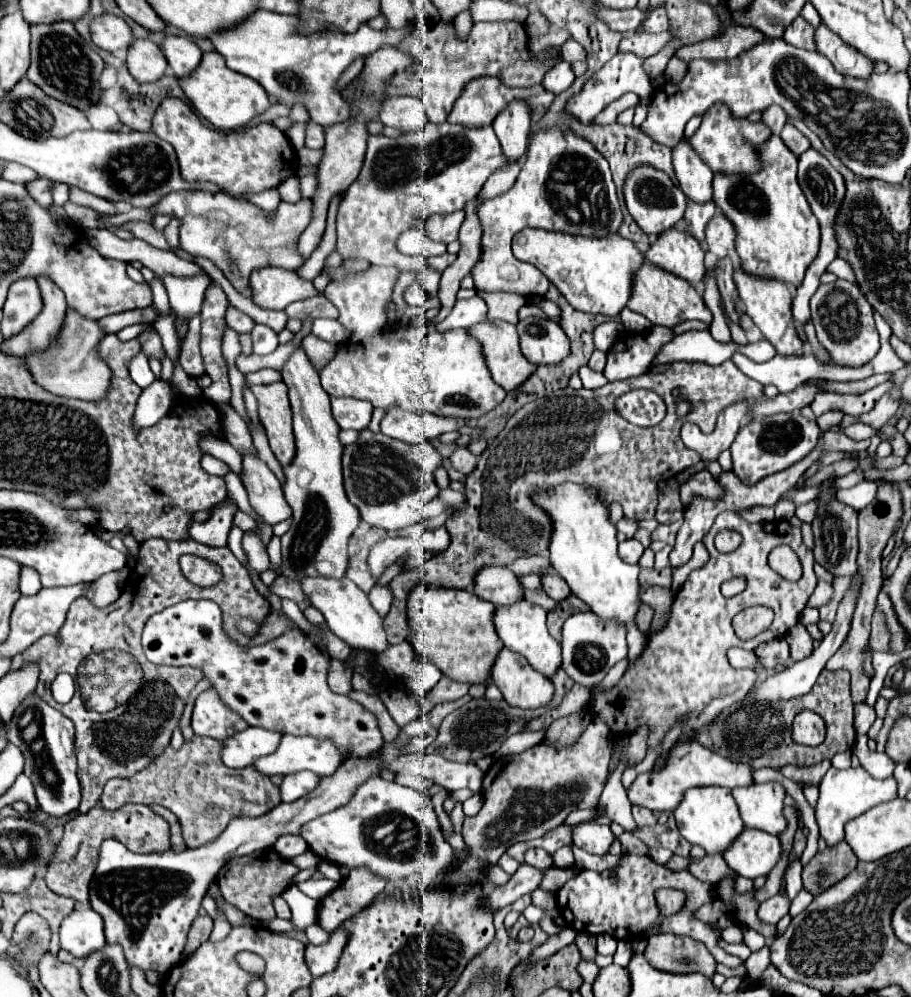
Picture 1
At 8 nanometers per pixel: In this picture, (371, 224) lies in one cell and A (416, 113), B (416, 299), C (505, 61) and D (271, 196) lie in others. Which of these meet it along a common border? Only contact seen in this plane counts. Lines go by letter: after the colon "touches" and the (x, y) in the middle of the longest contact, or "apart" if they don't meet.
A: touches (416, 132)
B: touches (422, 288)
C: touches (437, 123)
D: apart

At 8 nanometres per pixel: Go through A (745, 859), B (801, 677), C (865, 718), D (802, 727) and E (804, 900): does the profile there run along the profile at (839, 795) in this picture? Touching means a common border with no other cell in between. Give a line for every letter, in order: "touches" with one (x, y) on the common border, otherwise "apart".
A: apart
B: apart
C: apart
D: apart
E: apart

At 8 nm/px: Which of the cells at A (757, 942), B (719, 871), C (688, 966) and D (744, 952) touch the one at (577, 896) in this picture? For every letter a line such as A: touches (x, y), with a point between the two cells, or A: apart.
A: touches (741, 933)
B: touches (698, 878)
C: touches (695, 940)
D: touches (726, 951)

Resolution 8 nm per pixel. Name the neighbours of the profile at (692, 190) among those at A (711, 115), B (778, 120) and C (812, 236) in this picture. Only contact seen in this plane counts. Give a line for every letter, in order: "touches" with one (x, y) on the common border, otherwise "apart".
A: touches (700, 156)
B: apart
C: touches (711, 187)

